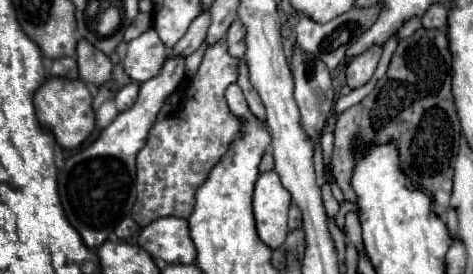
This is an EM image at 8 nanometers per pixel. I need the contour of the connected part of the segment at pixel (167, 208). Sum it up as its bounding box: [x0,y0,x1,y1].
[131,39,245,227]

